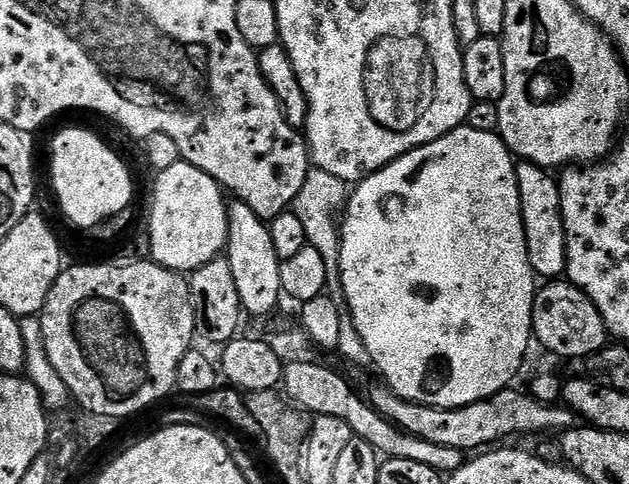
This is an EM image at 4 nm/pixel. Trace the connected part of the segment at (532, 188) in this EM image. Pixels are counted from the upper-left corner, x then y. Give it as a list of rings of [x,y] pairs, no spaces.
[[[524,160],[517,162],[517,183],[519,184],[519,200],[521,201],[521,215],[523,228],[527,240],[527,256],[531,260],[531,268],[538,279],[557,280],[565,274],[567,264],[567,240],[565,239],[565,221],[561,215],[561,187],[558,179],[553,178],[544,166],[536,166],[534,162]]]

